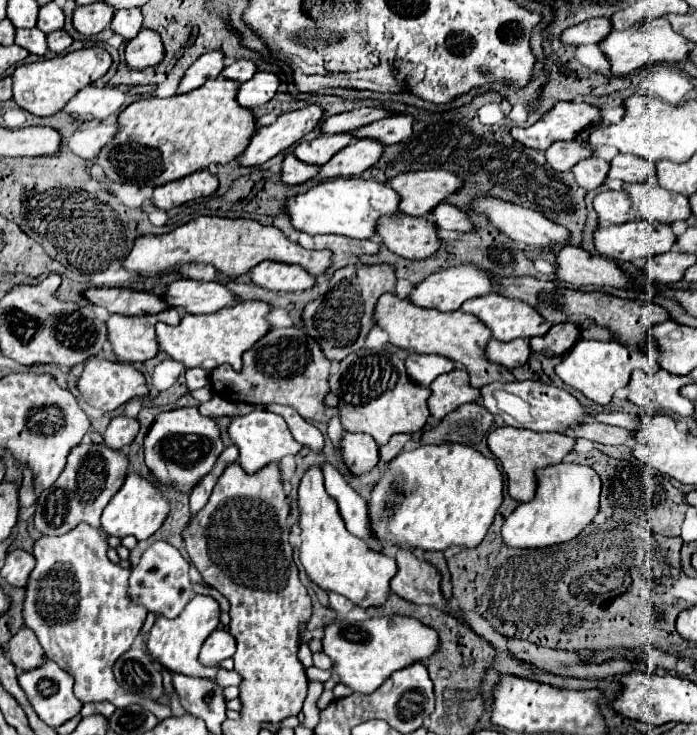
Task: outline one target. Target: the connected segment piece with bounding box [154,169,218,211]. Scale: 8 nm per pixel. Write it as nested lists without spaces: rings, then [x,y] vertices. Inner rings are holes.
[[[206,169],[196,171],[192,175],[186,175],[184,179],[156,187],[154,189],[154,205],[158,209],[170,211],[172,207],[178,207],[186,201],[192,201],[198,197],[208,197],[216,189],[218,189],[218,179],[214,175],[210,175]]]

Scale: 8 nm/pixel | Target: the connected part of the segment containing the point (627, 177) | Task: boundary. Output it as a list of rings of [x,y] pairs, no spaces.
[[[618,153],[610,163],[610,179],[620,179],[624,183],[644,183],[648,177],[656,177],[656,167],[646,159],[636,155]]]

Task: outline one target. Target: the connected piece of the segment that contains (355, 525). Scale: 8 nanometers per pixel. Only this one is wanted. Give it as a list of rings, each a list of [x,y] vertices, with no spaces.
[[[326,463],[326,465],[322,465],[322,473],[324,473],[324,487],[326,487],[328,495],[336,501],[346,529],[352,535],[364,539],[368,545],[374,545],[374,539],[372,539],[372,533],[368,527],[366,501],[344,481],[344,477],[336,471],[336,467]]]

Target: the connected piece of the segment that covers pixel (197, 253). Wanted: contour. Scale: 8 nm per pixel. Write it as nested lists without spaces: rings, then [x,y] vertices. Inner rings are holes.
[[[198,217],[162,237],[148,235],[138,237],[134,243],[132,253],[124,261],[124,269],[134,271],[140,275],[134,289],[140,289],[142,283],[156,281],[160,277],[160,271],[170,269],[178,263],[186,261],[198,261],[198,263],[210,263],[218,271],[236,277],[242,273],[248,273],[254,265],[270,259],[270,261],[282,261],[282,263],[294,263],[306,269],[310,275],[318,277],[330,267],[330,251],[308,251],[300,247],[298,243],[292,243],[280,229],[276,227],[264,227],[250,219],[222,219],[222,217]]]

